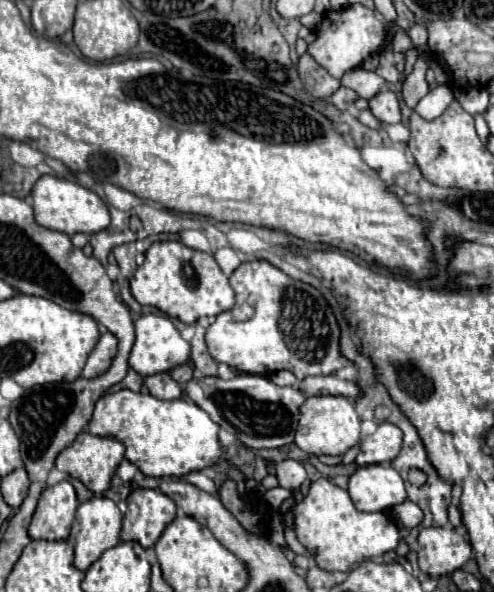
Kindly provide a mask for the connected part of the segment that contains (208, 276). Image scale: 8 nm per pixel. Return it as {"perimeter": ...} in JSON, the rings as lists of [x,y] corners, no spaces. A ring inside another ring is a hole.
{"perimeter":[[[178,241],[152,243],[146,251],[146,261],[130,279],[130,291],[140,305],[152,305],[172,319],[196,323],[198,317],[216,317],[234,307],[234,291],[228,277],[218,267],[210,253],[192,251]]]}

